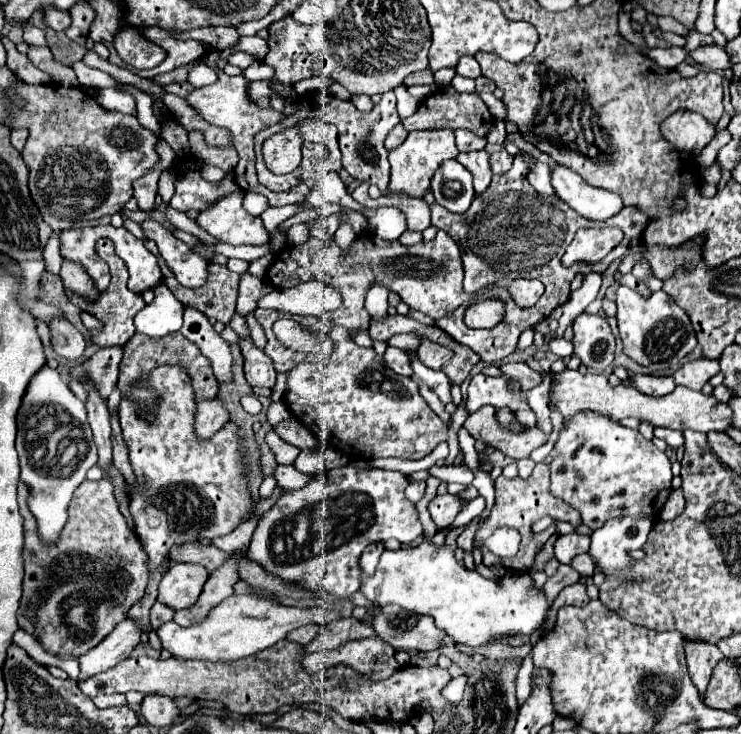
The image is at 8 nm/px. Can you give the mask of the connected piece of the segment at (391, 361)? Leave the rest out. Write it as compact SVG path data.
M388 348L386 354L384 354L384 362L396 374L400 374L400 376L412 376L410 358L408 358L408 354L404 350L400 350L400 348Z

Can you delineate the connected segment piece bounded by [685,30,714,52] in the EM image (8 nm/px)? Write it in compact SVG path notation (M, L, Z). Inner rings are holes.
M695 30L690 31L690 34L686 36L686 47L685 50L691 52L700 46L713 44L714 40L711 35L700 34Z

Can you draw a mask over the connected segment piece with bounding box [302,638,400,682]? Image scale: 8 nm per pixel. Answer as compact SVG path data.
M360 638L352 640L332 652L316 652L308 654L302 660L304 668L310 672L326 670L326 666L346 664L358 670L362 676L370 680L382 680L398 670L398 662L394 660L394 648L378 638Z

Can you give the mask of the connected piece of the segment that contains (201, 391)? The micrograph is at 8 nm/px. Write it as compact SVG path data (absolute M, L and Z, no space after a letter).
M180 332L162 336L162 338L148 338L144 334L134 334L130 338L130 342L124 344L124 358L120 362L120 378L118 378L118 388L122 392L122 398L138 398L138 402L146 402L146 408L150 412L156 410L154 402L154 390L150 388L136 388L136 384L140 384L150 370L154 370L154 366L162 366L162 364L178 364L182 368L186 368L186 372L190 374L190 382L192 382L192 390L194 390L194 400L196 402L204 402L204 400L212 400L218 396L218 382L212 374L212 366L208 362L208 358L204 358L200 354L200 350L186 340Z

